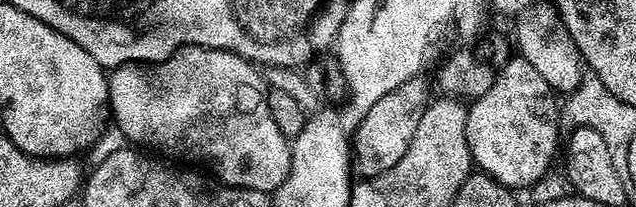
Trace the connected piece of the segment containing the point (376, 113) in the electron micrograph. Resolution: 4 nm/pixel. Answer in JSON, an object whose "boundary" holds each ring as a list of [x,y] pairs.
{"boundary":[[[421,77],[409,79],[391,93],[379,97],[379,101],[367,109],[351,144],[351,171],[354,176],[374,179],[377,175],[387,173],[387,169],[395,166],[403,153],[407,153],[407,145],[411,145],[411,137],[415,137],[415,129],[419,129],[419,117],[423,117],[431,102],[429,87],[423,80]]]}

